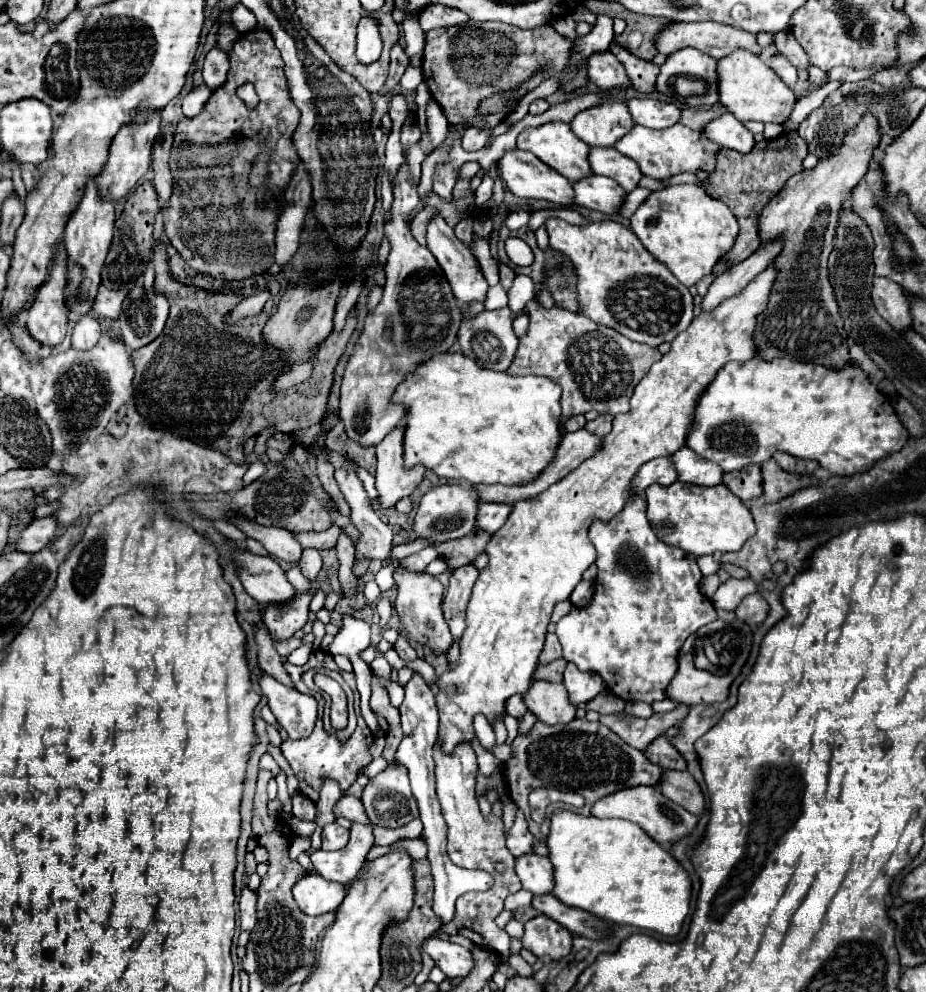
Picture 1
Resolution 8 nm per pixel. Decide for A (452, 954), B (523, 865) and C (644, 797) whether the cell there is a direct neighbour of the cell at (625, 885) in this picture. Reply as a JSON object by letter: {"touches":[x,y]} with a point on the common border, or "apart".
{"A":"apart","B":{"touches":[552,873]},"C":{"touches":[632,822]}}

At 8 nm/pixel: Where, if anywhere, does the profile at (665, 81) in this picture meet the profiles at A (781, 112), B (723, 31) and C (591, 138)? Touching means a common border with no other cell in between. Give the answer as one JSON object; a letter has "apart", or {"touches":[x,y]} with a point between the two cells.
{"A":{"touches":[716,82]},"B":{"touches":[694,48]},"C":"apart"}

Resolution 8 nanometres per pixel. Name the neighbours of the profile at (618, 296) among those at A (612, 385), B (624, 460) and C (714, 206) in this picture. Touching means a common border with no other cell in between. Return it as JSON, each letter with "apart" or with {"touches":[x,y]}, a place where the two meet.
{"A":{"touches":[616,330]},"B":{"touches":[683,330]},"C":{"touches":[657,260]}}

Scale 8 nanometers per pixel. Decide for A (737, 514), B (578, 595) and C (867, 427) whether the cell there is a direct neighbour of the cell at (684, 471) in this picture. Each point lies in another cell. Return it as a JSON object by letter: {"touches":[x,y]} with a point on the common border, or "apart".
{"A":{"touches":[698,484]},"B":"apart","C":{"touches":[705,458]}}

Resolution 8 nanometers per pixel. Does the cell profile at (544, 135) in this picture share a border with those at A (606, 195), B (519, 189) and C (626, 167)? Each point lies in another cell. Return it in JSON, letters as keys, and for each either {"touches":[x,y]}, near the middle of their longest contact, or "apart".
{"A":{"touches":[581,178]},"B":{"touches":[544,162]},"C":{"touches":[588,161]}}

